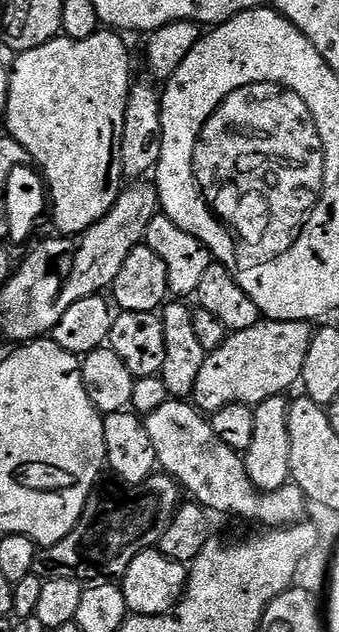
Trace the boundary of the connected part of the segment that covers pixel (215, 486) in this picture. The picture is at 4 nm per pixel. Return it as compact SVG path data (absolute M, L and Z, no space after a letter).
M172 398L161 406L161 410L153 410L145 418L149 438L153 441L153 450L159 459L158 467L173 480L178 480L182 491L193 498L194 503L203 505L204 508L215 512L228 512L231 516L240 516L243 520L256 520L259 526L290 526L300 523L309 509L307 496L294 482L289 482L272 492L260 492L259 487L247 477L247 467L243 465L243 456L234 452L217 434L213 434L210 419L198 408L179 398Z

